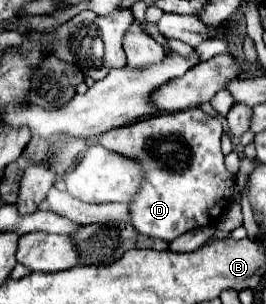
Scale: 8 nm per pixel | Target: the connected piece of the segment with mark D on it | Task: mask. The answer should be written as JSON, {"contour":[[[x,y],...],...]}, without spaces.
{"contour":[[[195,107],[141,119],[99,135],[97,141],[103,147],[139,161],[145,169],[145,181],[131,199],[131,219],[139,233],[173,241],[193,227],[219,219],[237,185],[223,163],[221,133],[221,121]]]}

